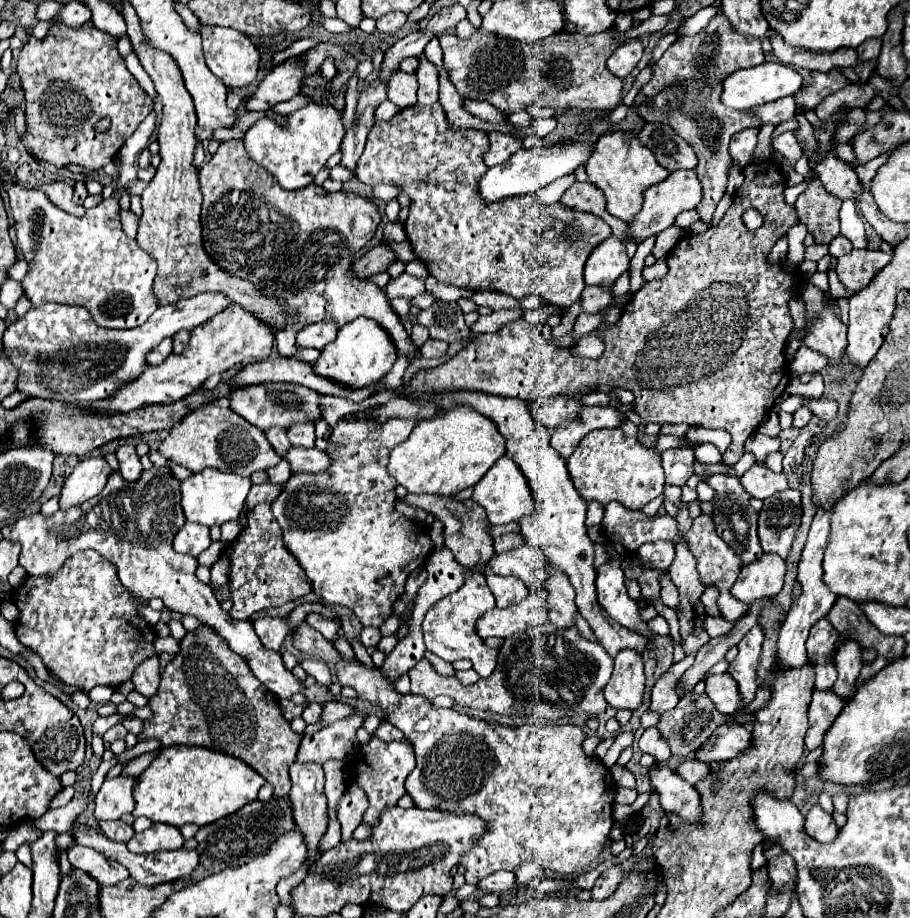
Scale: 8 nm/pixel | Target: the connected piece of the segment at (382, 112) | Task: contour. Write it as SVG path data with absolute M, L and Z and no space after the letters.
M384 100L378 108L376 108L376 120L390 120L400 108L396 104L392 104L390 100Z

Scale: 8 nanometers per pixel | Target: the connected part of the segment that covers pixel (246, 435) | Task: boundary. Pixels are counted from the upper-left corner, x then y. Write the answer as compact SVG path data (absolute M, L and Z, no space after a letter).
M220 398L204 408L190 412L180 424L176 424L170 434L162 440L158 452L180 466L190 468L192 472L202 472L204 468L216 468L222 472L234 472L238 476L252 476L258 470L268 470L276 466L282 458L276 456L272 444L260 428L244 420L240 414L232 412L230 400Z

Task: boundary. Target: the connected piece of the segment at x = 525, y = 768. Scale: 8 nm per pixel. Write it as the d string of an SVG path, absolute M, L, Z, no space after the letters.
M300 624L294 630L294 646L312 658L332 664L336 670L334 676L340 684L352 686L358 692L358 698L378 706L384 712L384 718L404 732L416 750L416 768L406 780L406 792L414 798L418 808L434 806L454 812L476 812L488 822L490 830L476 842L476 848L472 848L472 852L460 860L460 864L466 866L466 882L476 884L498 870L516 870L528 860L538 862L546 870L574 874L584 872L598 858L614 826L612 804L616 786L608 768L596 756L584 754L582 742L586 740L586 734L578 726L526 724L510 728L470 718L452 708L434 708L424 696L396 692L392 680L384 676L380 666L366 666L356 658L348 662L332 642L328 642L308 624Z

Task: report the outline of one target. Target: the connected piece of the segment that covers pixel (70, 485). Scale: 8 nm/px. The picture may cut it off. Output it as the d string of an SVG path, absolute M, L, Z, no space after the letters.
M102 456L86 458L78 462L74 472L64 482L64 488L60 494L60 508L62 510L74 508L76 504L84 504L92 496L100 494L110 472L112 468Z

